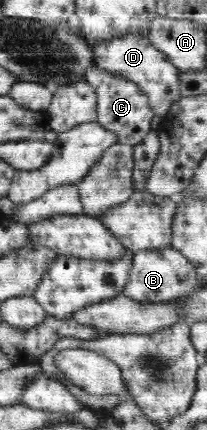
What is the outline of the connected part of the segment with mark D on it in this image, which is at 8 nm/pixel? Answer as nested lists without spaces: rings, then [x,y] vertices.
[[[125,35],[109,41],[87,43],[91,52],[95,54],[93,66],[105,69],[107,72],[117,73],[119,76],[135,82],[140,90],[149,98],[153,113],[162,116],[169,111],[169,107],[178,100],[180,69],[161,53],[147,36]]]

